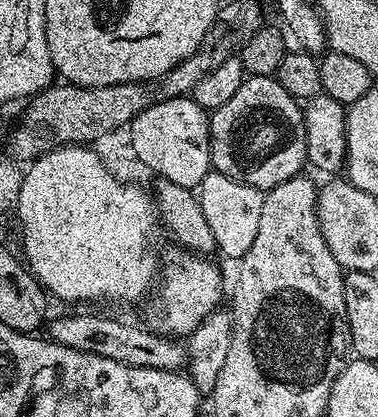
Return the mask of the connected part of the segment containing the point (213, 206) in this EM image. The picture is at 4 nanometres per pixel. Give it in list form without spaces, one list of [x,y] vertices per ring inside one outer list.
[[[209,170],[194,193],[214,236],[215,251],[229,256],[233,262],[239,261],[246,254],[246,250],[250,250],[254,238],[258,238],[258,222],[262,218],[264,192],[221,172]]]

